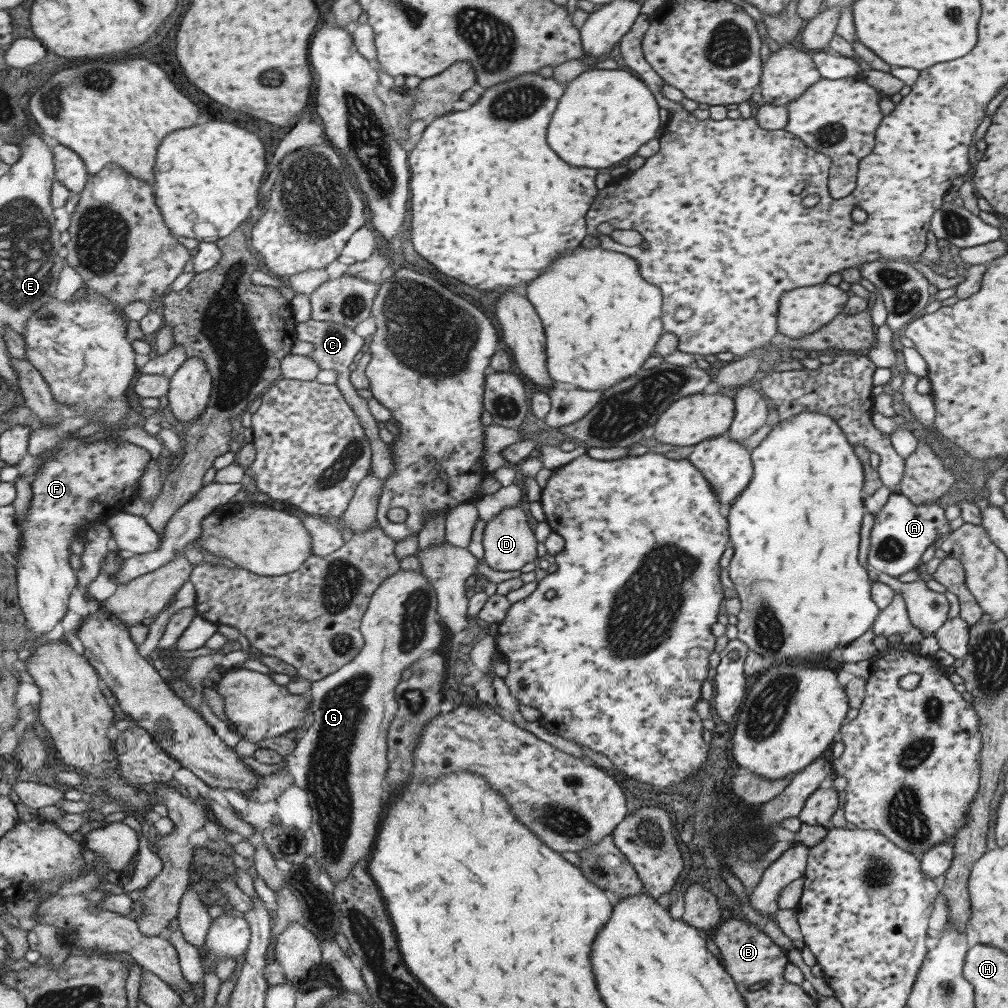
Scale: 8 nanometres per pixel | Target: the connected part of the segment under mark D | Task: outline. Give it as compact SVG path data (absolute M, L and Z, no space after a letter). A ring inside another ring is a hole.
M519 506L502 508L499 513L491 517L491 521L484 526L482 536L483 560L484 563L495 571L519 571L519 568L527 562L536 558L533 532L529 528L525 513Z

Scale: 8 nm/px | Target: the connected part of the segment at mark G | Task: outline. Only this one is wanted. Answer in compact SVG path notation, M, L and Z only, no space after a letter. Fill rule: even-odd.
M401 571L393 573L391 577L385 578L385 581L375 589L375 592L371 595L368 602L366 612L360 621L360 634L363 638L363 646L359 653L351 662L340 666L334 673L328 674L319 680L313 681L307 691L310 698L309 714L310 722L304 731L298 736L296 745L290 754L285 755L284 762L286 762L285 769L292 777L294 785L305 790L309 808L311 808L311 822L309 830L315 838L315 853L312 855L314 861L320 870L324 870L324 874L331 880L342 880L350 874L350 870L354 864L360 861L365 861L368 856L372 845L374 844L374 837L377 833L377 820L379 820L379 814L381 814L381 794L383 794L383 788L381 788L381 782L383 782L383 776L385 776L385 770L387 770L386 759L386 734L388 726L393 720L393 714L397 710L397 703L394 699L395 685L401 681L400 674L404 668L408 666L423 652L432 652L439 647L439 643L443 642L445 638L443 636L443 630L437 618L437 600L433 587L427 583L427 578L423 577L421 572L417 571Z

